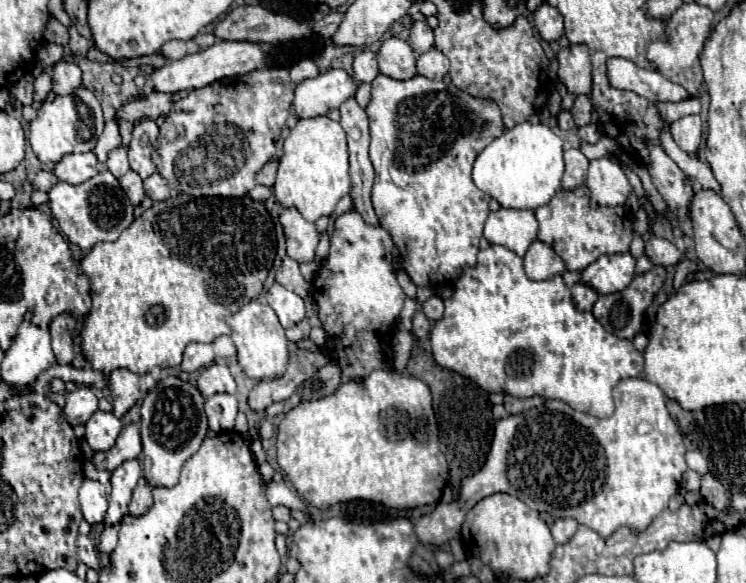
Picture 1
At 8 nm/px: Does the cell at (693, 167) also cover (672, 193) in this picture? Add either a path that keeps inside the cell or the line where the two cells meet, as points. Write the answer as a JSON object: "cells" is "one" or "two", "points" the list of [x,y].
{"cells":"two","points":[[659,144],[664,149],[664,152],[666,152],[666,154],[687,174],[687,177],[689,177],[691,183],[693,183],[693,187],[696,189]]}

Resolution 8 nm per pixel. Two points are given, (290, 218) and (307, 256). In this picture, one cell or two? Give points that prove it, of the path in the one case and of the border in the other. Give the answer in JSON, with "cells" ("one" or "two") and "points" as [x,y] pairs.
{"cells":"one","points":[[306,250]]}

